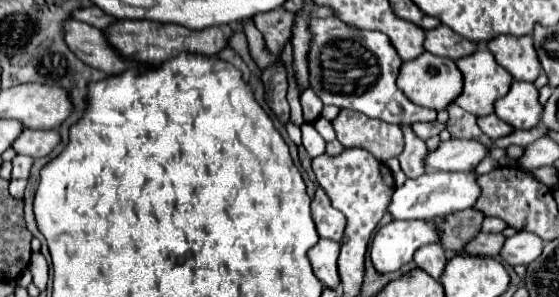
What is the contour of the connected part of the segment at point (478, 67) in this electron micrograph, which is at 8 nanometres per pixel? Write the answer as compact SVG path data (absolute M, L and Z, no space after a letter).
M482 47L472 55L458 59L456 65L464 77L464 89L454 103L476 117L494 113L496 99L506 95L512 85L506 69L502 69L490 51Z

